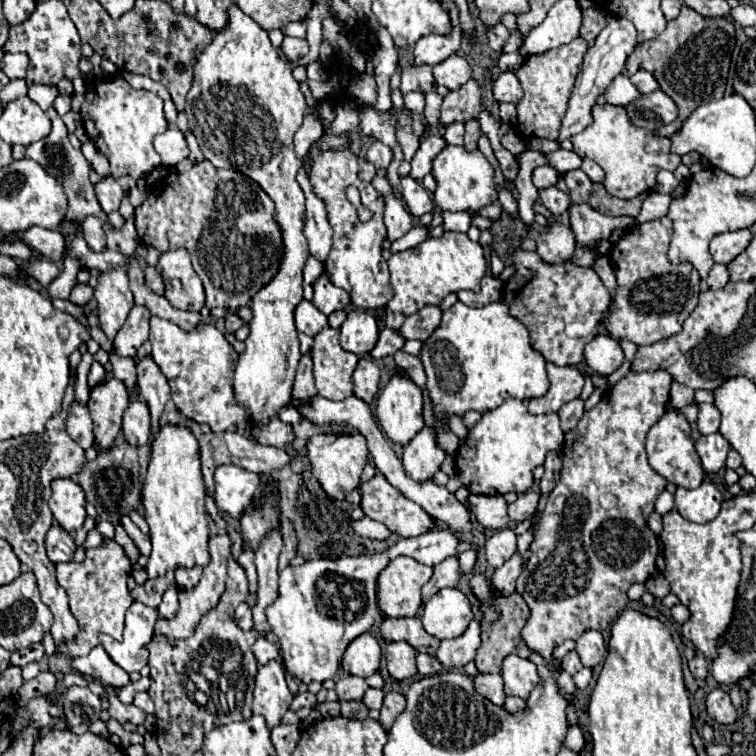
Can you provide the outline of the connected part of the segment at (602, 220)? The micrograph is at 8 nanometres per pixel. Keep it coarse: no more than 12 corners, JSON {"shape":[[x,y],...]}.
{"shape":[[570,204],[576,244],[594,248],[616,228],[636,224],[632,216],[610,218],[588,204]]}

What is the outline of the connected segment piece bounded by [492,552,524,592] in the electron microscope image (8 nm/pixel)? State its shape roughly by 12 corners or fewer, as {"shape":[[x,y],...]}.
{"shape":[[516,552],[492,576],[498,590],[512,592],[524,558]]}

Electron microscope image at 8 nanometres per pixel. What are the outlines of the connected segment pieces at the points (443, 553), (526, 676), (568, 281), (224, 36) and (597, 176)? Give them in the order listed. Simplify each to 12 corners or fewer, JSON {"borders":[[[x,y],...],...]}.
{"borders":[[[444,528],[380,554],[280,572],[266,608],[286,668],[336,674],[378,614],[376,578],[396,556],[436,566],[458,550]],[[520,656],[502,664],[506,696],[526,700],[538,684],[536,666]],[[516,250],[502,302],[556,366],[582,362],[610,294],[592,268]],[[232,6],[194,66],[206,160],[276,204],[284,256],[250,302],[232,378],[246,430],[290,406],[302,302],[308,106],[268,32]],[[590,158],[580,166],[592,182],[604,180],[604,170]]]}

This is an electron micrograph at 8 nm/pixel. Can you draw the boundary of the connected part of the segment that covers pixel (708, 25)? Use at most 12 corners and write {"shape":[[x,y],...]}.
{"shape":[[688,6],[638,44],[684,120],[724,94],[736,30]]}

